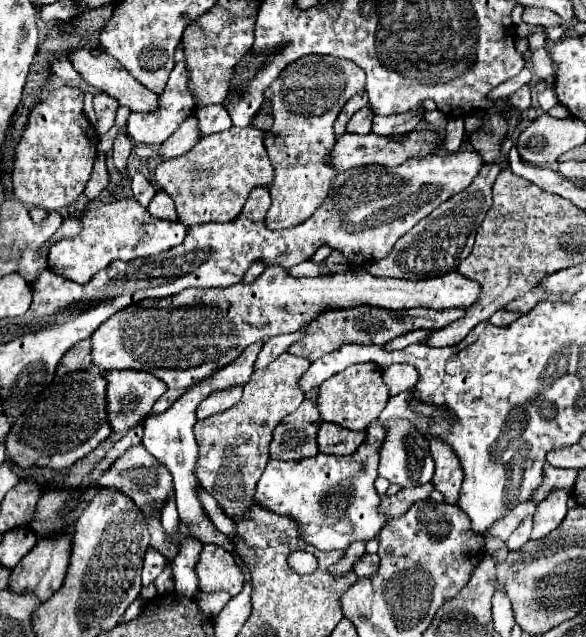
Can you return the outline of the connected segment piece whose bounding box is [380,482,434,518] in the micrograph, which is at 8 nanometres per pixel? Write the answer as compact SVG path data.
M430 482L430 484L424 484L424 486L418 486L418 488L414 488L414 490L410 490L410 488L400 490L396 496L382 498L380 510L384 512L384 516L390 516L390 518L400 516L400 514L404 514L414 502L420 502L420 500L430 498L432 490L434 490L434 484L432 484L432 482Z

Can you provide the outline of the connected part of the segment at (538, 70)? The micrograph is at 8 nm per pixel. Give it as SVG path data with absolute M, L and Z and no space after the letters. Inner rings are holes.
M544 48L536 50L531 57L536 80L543 80L554 73L553 62Z

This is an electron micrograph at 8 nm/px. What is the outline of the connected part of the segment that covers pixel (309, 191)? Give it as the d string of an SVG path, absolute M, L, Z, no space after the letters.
M304 56L302 60L296 60L294 64L288 64L280 78L266 90L266 98L272 102L272 114L274 114L274 126L264 136L264 146L268 150L272 168L274 168L274 184L270 186L272 206L266 214L266 228L282 230L296 226L312 216L312 212L330 196L330 188L334 182L334 176L338 176L338 170L330 164L330 152L336 144L334 134L334 120L338 118L344 104L358 92L364 90L364 72L350 60L332 58L332 56Z

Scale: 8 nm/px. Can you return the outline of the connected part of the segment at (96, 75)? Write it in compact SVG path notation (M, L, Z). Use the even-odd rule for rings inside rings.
M84 44L82 48L78 48L74 54L72 54L72 66L80 72L80 76L86 80L86 84L102 90L104 94L112 96L114 100L118 100L118 104L122 106L128 106L130 110L134 112L150 112L150 110L156 110L158 106L158 96L154 92L150 92L148 88L144 88L134 76L130 76L120 64L118 60L114 60L112 56L108 56L106 52L98 54L98 56L92 56L90 50L94 46L92 44Z

